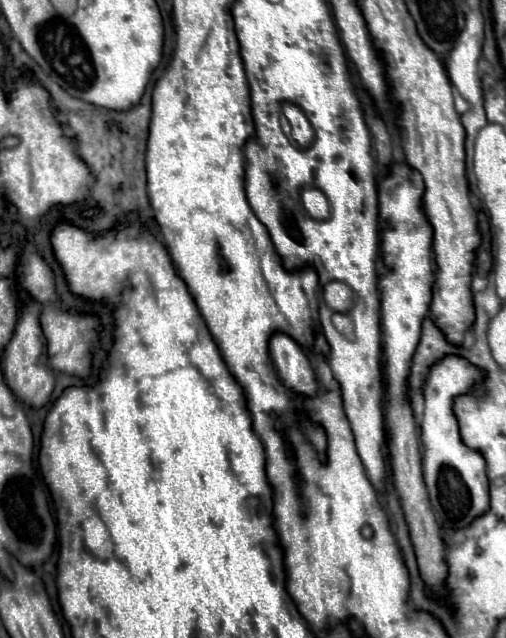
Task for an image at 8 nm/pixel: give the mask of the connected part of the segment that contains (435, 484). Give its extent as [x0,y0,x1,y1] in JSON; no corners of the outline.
[422,356,488,530]

